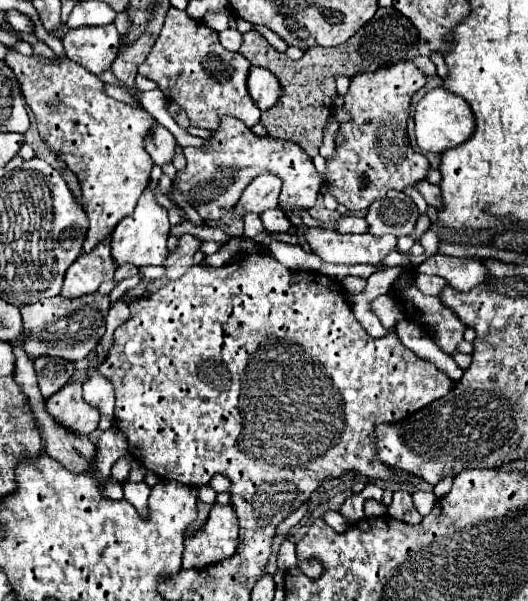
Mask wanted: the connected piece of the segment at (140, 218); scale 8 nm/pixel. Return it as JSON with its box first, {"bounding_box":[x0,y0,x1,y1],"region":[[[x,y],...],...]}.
{"bounding_box":[112,189,170,265],"region":[[[146,189],[142,193],[142,197],[138,199],[138,205],[134,209],[132,215],[124,217],[114,233],[112,233],[112,259],[116,265],[162,265],[164,259],[168,257],[168,249],[166,249],[166,239],[168,239],[168,231],[170,231],[170,223],[168,223],[168,213],[166,209],[162,209],[156,199],[154,193],[150,189]]]}

